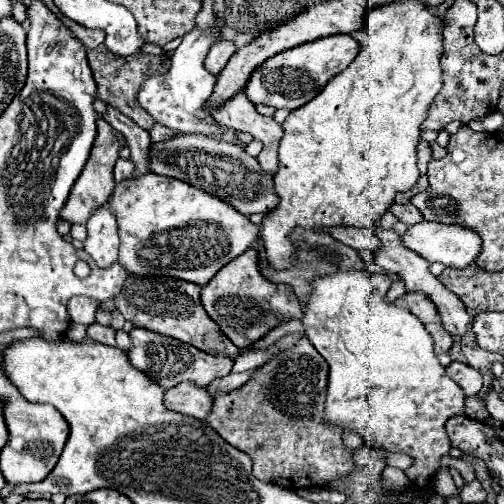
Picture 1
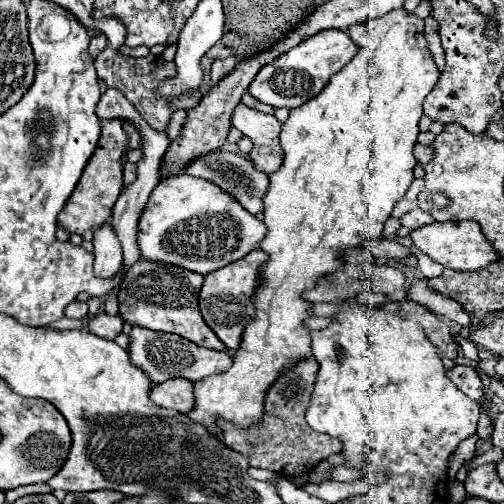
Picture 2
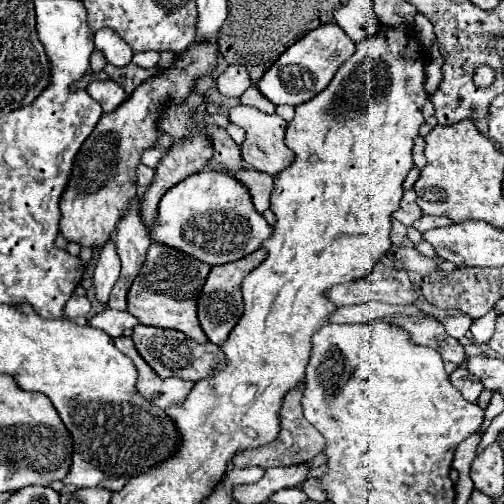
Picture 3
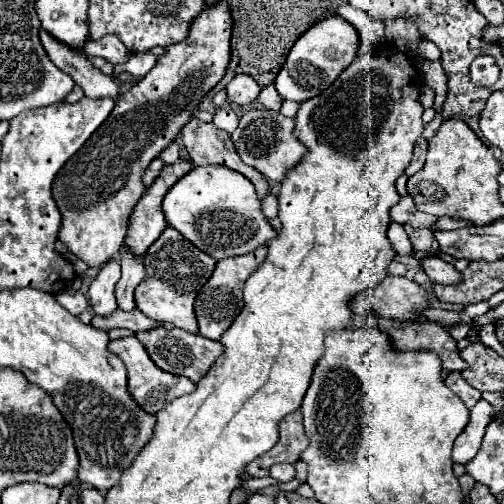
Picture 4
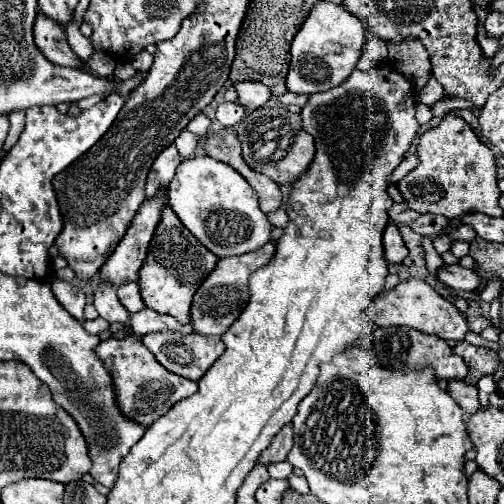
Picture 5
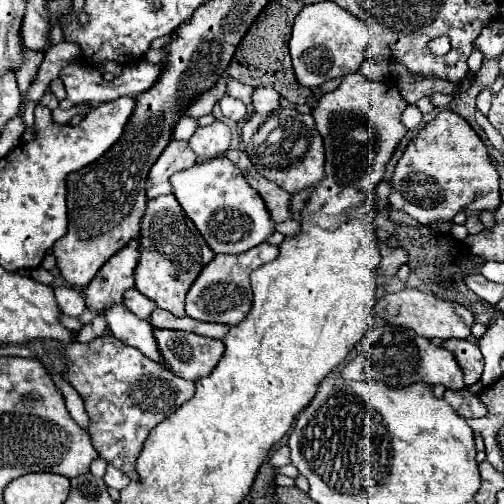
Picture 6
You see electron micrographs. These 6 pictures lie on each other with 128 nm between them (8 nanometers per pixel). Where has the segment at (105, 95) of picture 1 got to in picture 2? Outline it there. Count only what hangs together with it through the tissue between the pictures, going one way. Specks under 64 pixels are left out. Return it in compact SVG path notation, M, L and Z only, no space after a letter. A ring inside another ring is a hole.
M106 48L96 60L94 60L98 78L106 82L106 86L116 88L120 92L124 92L124 96L132 102L132 106L142 114L142 118L154 128L154 130L166 130L172 112L184 108L190 110L192 106L196 106L202 98L200 90L196 90L194 94L190 92L188 96L180 96L180 98L156 98L156 90L158 84L162 84L166 78L174 78L176 76L176 64L174 62L166 62L162 56L152 56L148 54L146 58L130 58L130 56L122 56L120 52L116 52L114 48Z

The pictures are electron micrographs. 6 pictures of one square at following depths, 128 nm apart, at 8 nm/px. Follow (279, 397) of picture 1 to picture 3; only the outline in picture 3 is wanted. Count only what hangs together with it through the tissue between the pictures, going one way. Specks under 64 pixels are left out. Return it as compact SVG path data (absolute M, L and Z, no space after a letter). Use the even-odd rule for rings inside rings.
M300 384L298 388L294 388L292 392L288 392L282 412L280 412L280 420L282 420L282 430L280 436L266 446L260 448L252 448L248 452L238 452L234 456L234 466L236 468L246 468L246 466L260 466L260 468L270 468L270 466L294 466L294 464L306 464L308 460L312 460L316 454L322 452L324 448L324 438L320 436L320 432L316 432L316 428L312 428L312 424L308 424L308 420L302 414L302 406L300 406L300 398L302 398L302 390L304 384Z

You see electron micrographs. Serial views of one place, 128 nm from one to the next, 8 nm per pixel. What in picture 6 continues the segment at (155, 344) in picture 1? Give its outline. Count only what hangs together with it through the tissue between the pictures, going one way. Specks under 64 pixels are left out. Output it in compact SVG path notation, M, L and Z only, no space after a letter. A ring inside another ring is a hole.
M154 330L154 336L172 372L192 382L208 376L224 354L220 340L202 338L184 330Z

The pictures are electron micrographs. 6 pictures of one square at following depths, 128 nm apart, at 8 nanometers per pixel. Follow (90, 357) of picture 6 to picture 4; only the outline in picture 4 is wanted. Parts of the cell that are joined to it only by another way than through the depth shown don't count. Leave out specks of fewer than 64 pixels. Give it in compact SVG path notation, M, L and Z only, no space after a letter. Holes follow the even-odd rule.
M128 336L128 338L120 338L120 340L112 340L108 344L108 350L112 354L116 354L124 364L126 364L126 370L128 370L128 392L130 396L136 400L136 404L150 412L150 414L156 414L160 410L166 408L166 404L170 404L172 400L176 400L178 396L184 396L184 394L190 394L196 390L196 384L184 376L176 376L176 374L170 374L170 372L164 372L162 368L158 368L152 358L148 356L146 348L142 346L142 342L136 338L136 336Z

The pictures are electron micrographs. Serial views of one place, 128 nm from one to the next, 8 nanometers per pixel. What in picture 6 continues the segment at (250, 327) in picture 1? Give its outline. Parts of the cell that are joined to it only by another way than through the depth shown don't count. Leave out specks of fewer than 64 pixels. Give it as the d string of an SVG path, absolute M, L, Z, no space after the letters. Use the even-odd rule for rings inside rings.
M266 242L236 256L216 254L212 262L200 272L200 276L190 286L186 294L186 314L194 320L204 320L204 322L220 322L220 324L232 324L232 326L240 324L252 308L250 272L276 258L278 258L278 248Z

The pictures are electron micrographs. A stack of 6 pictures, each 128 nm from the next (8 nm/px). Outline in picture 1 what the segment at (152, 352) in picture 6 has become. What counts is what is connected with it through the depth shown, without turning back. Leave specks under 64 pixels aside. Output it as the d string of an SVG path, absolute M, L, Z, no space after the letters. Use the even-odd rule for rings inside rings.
M100 208L94 212L86 224L88 238L84 242L84 250L94 258L96 266L108 268L118 260L118 224L116 216L108 208Z

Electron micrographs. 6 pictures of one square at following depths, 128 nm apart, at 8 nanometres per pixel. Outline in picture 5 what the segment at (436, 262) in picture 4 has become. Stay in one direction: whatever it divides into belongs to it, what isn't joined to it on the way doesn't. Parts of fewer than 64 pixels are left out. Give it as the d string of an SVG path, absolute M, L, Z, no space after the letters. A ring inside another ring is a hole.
M444 264L444 268L438 270L438 278L446 286L454 290L464 290L464 292L474 292L482 282L482 278L474 270L466 270L460 264L454 264L454 266Z

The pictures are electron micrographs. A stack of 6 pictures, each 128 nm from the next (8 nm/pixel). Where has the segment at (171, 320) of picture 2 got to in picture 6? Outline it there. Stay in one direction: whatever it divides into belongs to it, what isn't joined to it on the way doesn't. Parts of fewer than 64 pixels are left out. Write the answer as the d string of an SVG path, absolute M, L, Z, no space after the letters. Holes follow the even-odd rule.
M174 194L158 196L148 200L148 208L142 218L140 232L140 260L134 272L136 288L154 300L158 308L172 312L174 316L184 316L184 298L200 270L214 258L214 252L196 230L194 222L184 214Z

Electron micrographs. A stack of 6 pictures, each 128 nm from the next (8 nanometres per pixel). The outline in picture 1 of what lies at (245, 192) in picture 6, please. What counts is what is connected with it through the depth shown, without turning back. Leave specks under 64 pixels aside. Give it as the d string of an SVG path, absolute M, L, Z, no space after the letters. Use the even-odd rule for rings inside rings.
M148 174L140 184L124 180L118 184L110 202L110 208L116 212L118 232L120 232L120 258L118 262L128 270L128 274L138 276L176 276L180 280L192 280L200 286L210 282L214 274L232 262L236 256L246 252L260 238L260 226L252 224L248 216L240 214L230 204L220 198L190 186L176 178L164 178L158 174Z

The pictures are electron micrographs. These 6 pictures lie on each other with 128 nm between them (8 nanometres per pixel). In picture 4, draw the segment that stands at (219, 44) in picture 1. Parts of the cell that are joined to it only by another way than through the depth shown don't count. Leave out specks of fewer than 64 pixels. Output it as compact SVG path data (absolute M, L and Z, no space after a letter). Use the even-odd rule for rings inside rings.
M236 74L234 80L226 86L226 92L228 92L230 102L234 102L238 106L252 104L258 98L260 90L262 88L258 86L258 82L254 78L246 76L246 74Z

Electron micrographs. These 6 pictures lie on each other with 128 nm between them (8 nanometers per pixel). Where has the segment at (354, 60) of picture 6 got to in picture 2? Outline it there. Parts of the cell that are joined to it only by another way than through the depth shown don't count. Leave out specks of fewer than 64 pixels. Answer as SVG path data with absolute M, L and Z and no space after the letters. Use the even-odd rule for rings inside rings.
M322 30L322 32L302 40L302 44L290 48L282 56L274 58L274 62L264 64L260 68L260 72L256 74L256 78L252 80L248 92L256 100L270 104L274 108L286 106L290 110L290 108L302 106L304 102L308 102L310 98L320 94L320 90L328 84L328 80L340 68L344 68L356 56L356 52L358 52L358 46L352 42L352 38L346 32Z

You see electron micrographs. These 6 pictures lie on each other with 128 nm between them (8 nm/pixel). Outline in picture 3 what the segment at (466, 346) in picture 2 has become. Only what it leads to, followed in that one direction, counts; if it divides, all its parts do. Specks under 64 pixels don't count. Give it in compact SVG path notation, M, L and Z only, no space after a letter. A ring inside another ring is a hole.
M456 314L456 316L446 316L444 320L442 320L442 324L444 324L444 328L446 328L446 332L452 336L452 338L458 338L458 336L464 336L468 330L470 330L470 326L472 326L472 318L470 316L466 316L466 314Z

